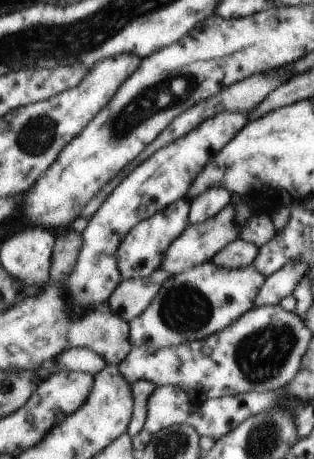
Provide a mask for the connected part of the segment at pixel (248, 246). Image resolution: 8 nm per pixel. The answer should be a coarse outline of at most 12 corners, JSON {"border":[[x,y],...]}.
{"border":[[240,238],[212,262],[222,268],[254,265],[259,246]]}

